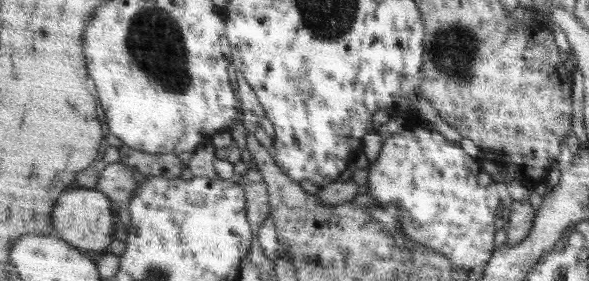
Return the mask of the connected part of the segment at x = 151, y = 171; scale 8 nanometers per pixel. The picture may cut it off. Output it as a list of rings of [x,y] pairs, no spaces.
[[[127,145],[120,146],[118,151],[120,162],[133,170],[139,170],[147,177],[177,178],[183,168],[187,167],[187,164],[180,161],[175,153],[144,153]]]

